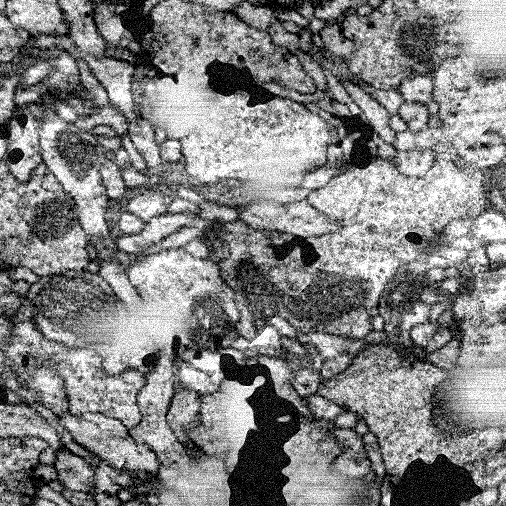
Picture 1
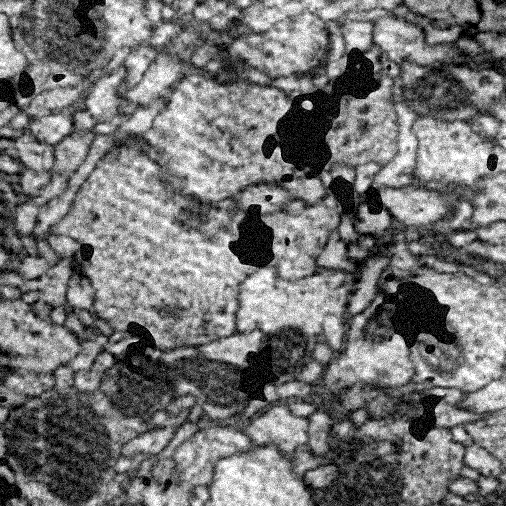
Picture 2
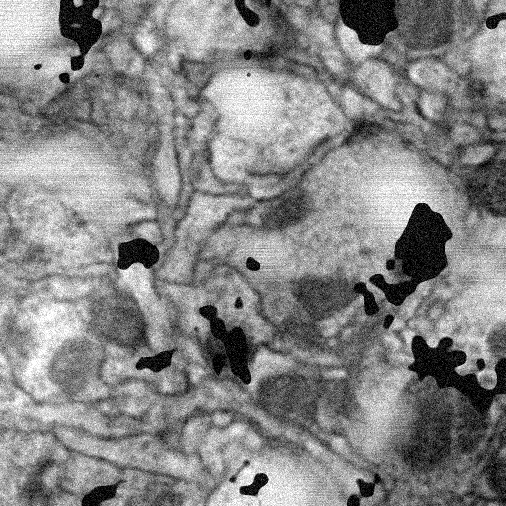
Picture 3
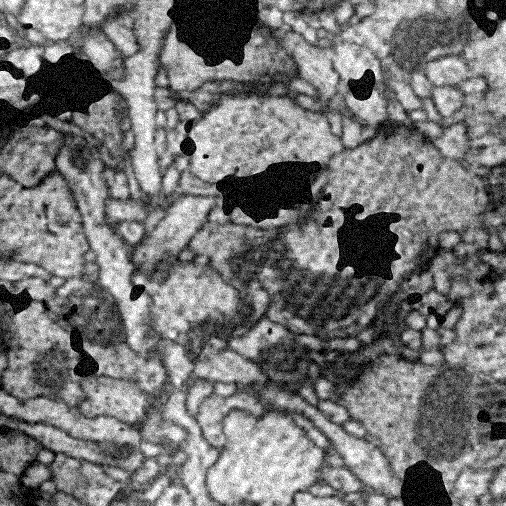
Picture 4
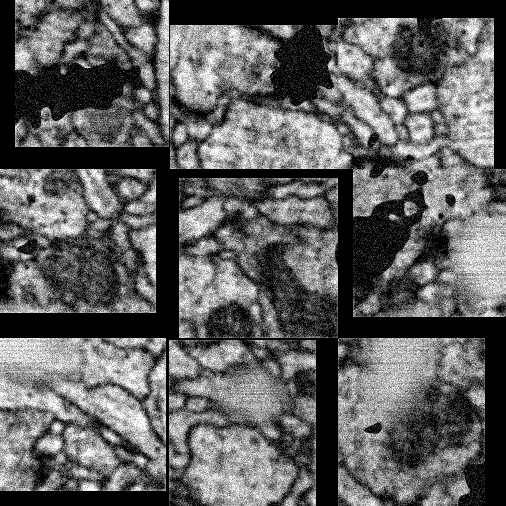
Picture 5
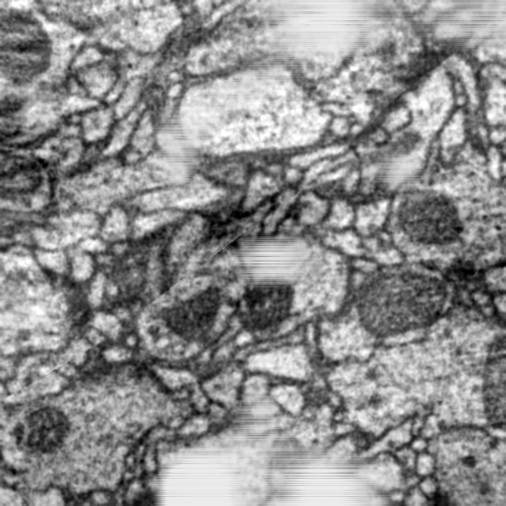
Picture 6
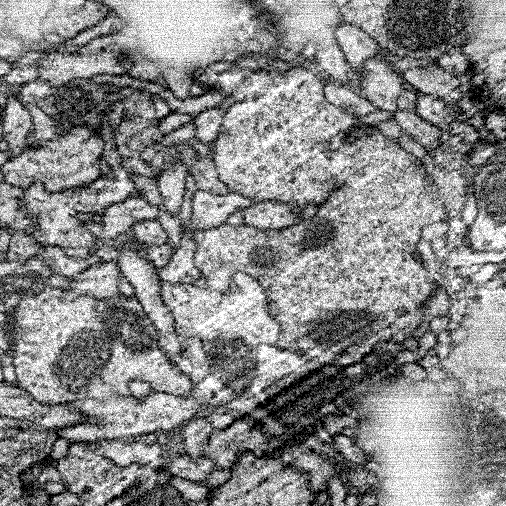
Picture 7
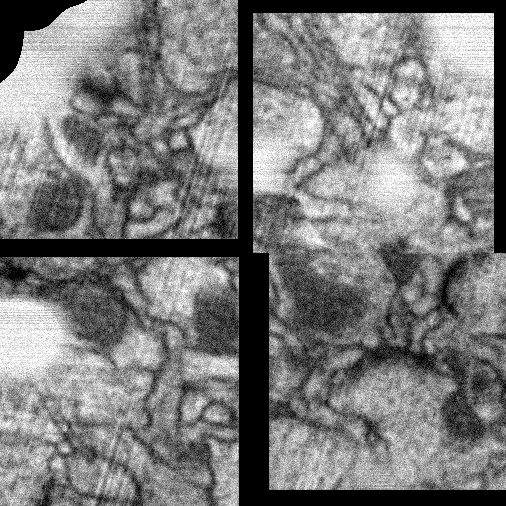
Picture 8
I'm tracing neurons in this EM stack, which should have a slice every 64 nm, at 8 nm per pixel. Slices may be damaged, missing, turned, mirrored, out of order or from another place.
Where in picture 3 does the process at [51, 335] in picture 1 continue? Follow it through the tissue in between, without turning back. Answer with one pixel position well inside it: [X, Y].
[114, 316]

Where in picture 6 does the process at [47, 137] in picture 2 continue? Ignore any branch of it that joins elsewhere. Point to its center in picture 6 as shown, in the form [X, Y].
[98, 80]

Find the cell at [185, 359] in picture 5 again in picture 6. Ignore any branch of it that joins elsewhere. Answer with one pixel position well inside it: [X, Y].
[255, 388]

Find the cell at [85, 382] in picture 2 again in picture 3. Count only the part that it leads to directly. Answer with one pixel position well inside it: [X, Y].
[398, 359]

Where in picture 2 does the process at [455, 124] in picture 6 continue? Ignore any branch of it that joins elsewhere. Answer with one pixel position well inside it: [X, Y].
[447, 151]

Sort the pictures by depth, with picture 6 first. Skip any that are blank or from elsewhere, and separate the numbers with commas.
6, 8, 1, 5, 4, 3, 7, 2

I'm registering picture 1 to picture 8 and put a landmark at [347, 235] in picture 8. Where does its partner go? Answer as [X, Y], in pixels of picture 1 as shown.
[383, 224]

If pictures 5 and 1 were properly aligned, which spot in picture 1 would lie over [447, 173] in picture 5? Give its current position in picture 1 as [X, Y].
[446, 181]

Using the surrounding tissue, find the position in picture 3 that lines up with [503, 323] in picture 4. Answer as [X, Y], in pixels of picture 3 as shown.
[484, 324]

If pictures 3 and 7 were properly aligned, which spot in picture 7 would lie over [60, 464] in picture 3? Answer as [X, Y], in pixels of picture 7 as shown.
[63, 464]

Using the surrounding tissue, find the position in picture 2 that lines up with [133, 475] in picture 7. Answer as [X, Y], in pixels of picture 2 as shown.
[384, 461]

